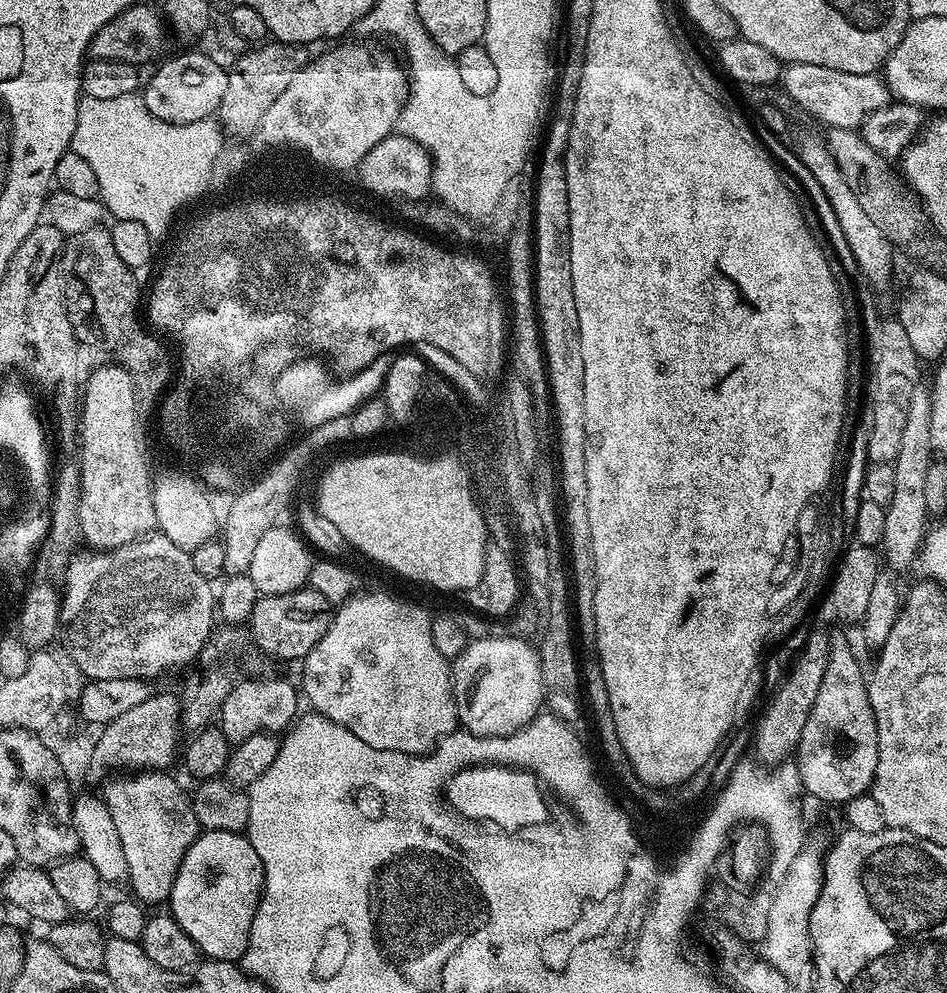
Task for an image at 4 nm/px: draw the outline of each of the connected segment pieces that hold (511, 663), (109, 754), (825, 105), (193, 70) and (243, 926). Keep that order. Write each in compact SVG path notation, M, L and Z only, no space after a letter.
M519 635L472 640L451 661L452 693L456 699L456 719L462 725L463 731L472 732L475 736L509 736L522 730L541 711L543 705L542 670L540 669L540 654L532 648L527 639Z
M153 691L147 698L146 702L138 702L138 706L134 706L130 710L126 710L126 714L118 714L118 718L114 718L108 724L104 725L104 733L102 734L102 738L99 739L98 744L94 749L94 756L90 761L89 766L89 777L95 778L95 776L104 776L107 777L109 774L107 772L112 772L115 768L124 768L120 770L168 770L171 769L171 764L175 762L177 763L178 757L182 752L182 740L180 744L180 734L182 734L182 727L180 721L180 711L181 711L181 702L180 697L174 691L172 692L156 692Z
M810 62L789 64L782 72L782 90L809 112L813 121L821 120L827 127L859 129L863 120L874 110L889 103L888 85L876 74L846 74Z
M184 52L181 56L170 56L155 65L156 73L149 80L147 77L143 85L146 110L150 110L154 118L162 118L162 122L171 124L202 122L215 117L220 111L222 94L226 94L228 74L225 65L220 65L214 57L204 52Z
M222 830L201 831L196 841L186 850L186 858L182 858L182 866L174 878L174 886L170 890L166 904L170 915L190 934L190 938L200 947L201 953L209 960L239 961L248 948L250 930L254 922L254 914L260 905L260 894L264 890L264 863L258 858L254 846L247 835Z

